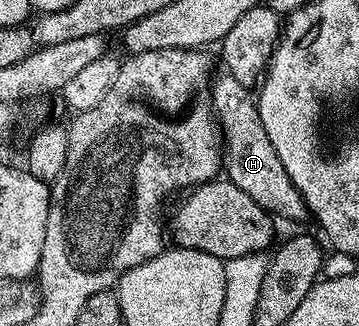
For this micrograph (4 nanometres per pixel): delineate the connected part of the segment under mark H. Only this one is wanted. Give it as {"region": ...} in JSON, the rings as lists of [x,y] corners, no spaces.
{"region":[[[220,75],[211,86],[211,106],[215,109],[215,119],[221,129],[221,160],[225,165],[225,176],[234,182],[253,202],[257,202],[266,212],[276,217],[284,216],[287,220],[308,219],[309,211],[303,195],[293,186],[289,174],[285,172],[285,166],[281,164],[281,158],[277,156],[277,150],[273,148],[273,142],[269,140],[265,132],[265,126],[261,124],[261,114],[256,97],[252,89],[247,88],[241,82],[237,82],[235,76]]]}

